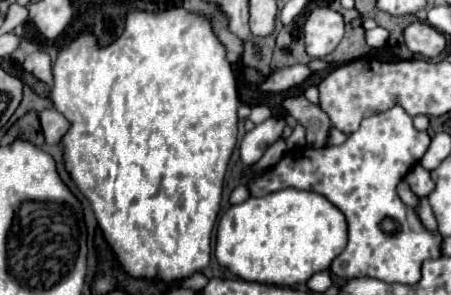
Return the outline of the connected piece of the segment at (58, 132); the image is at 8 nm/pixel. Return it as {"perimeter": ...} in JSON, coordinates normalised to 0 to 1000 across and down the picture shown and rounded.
{"perimeter":[[[122,369],[91,376],[86,410],[91,410],[91,437],[95,437],[104,492],[126,492],[153,431],[153,410]]]}

